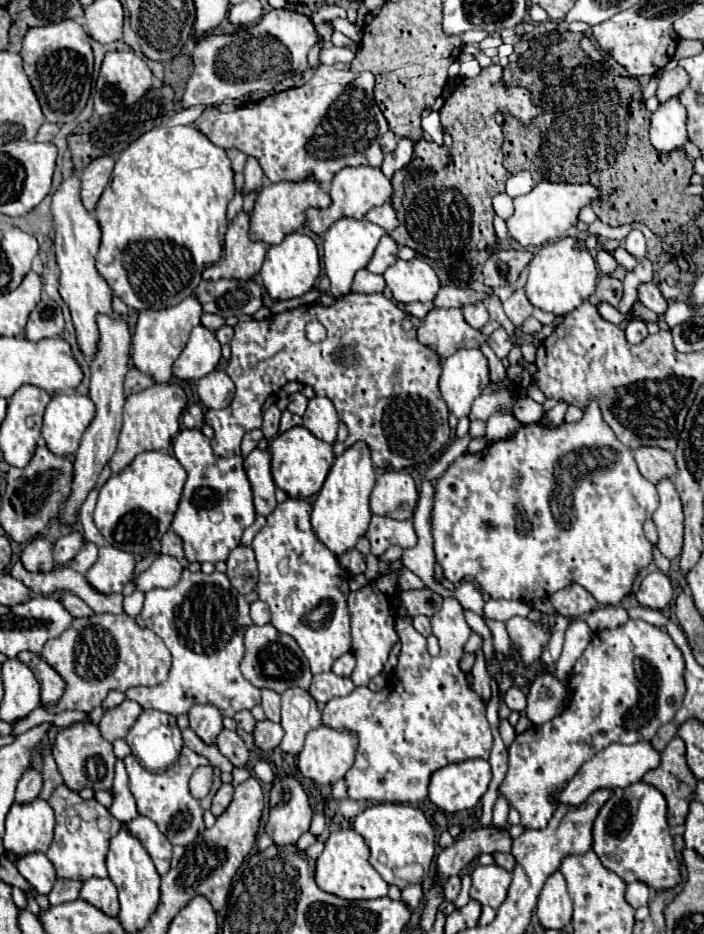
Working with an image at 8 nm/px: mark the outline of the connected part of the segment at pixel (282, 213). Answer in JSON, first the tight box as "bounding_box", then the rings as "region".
{"bounding_box":[250,178,330,244],"region":[[[306,178],[304,182],[278,182],[268,184],[258,192],[254,212],[250,216],[250,238],[252,242],[280,244],[286,234],[294,232],[304,224],[306,208],[328,208],[330,196],[314,182],[314,178]]]}

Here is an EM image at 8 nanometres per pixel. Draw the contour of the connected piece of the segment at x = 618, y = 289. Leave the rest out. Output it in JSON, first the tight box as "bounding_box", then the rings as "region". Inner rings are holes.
{"bounding_box":[588,274,622,308],"region":[[[604,274],[604,276],[598,280],[596,292],[594,292],[588,300],[590,300],[592,304],[608,302],[608,304],[612,304],[614,308],[618,308],[618,306],[620,306],[620,300],[622,300],[622,280]]]}

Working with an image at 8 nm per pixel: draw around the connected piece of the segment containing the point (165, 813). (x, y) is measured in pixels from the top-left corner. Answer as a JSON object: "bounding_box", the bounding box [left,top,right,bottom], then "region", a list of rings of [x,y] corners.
{"bounding_box":[124,748,222,846],"region":[[[182,748],[176,764],[172,764],[168,770],[164,772],[150,772],[146,770],[136,756],[126,756],[124,758],[124,764],[126,764],[126,772],[130,776],[130,792],[134,794],[136,798],[136,806],[138,806],[138,812],[146,818],[150,818],[152,822],[156,822],[156,826],[160,828],[160,832],[174,844],[174,846],[188,846],[190,842],[196,840],[196,836],[204,830],[204,812],[210,810],[210,802],[216,794],[216,790],[222,786],[220,782],[220,770],[214,768],[214,786],[210,790],[210,794],[204,798],[204,800],[196,800],[190,790],[188,790],[188,780],[192,776],[192,772],[196,770],[196,766],[206,766],[208,764],[208,758],[196,754],[194,750],[190,748]]]}

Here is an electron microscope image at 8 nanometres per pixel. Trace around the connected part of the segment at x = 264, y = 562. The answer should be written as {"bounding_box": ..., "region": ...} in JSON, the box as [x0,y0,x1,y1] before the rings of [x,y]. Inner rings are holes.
{"bounding_box":[252,498,352,674],"region":[[[288,498],[276,506],[272,514],[266,516],[266,526],[252,540],[252,548],[258,560],[258,596],[262,602],[270,606],[272,624],[278,632],[292,636],[302,648],[304,656],[310,662],[312,674],[328,672],[336,658],[350,652],[352,636],[350,636],[350,614],[346,606],[348,598],[348,572],[340,568],[338,558],[316,540],[310,526],[310,504],[304,500]]]}

